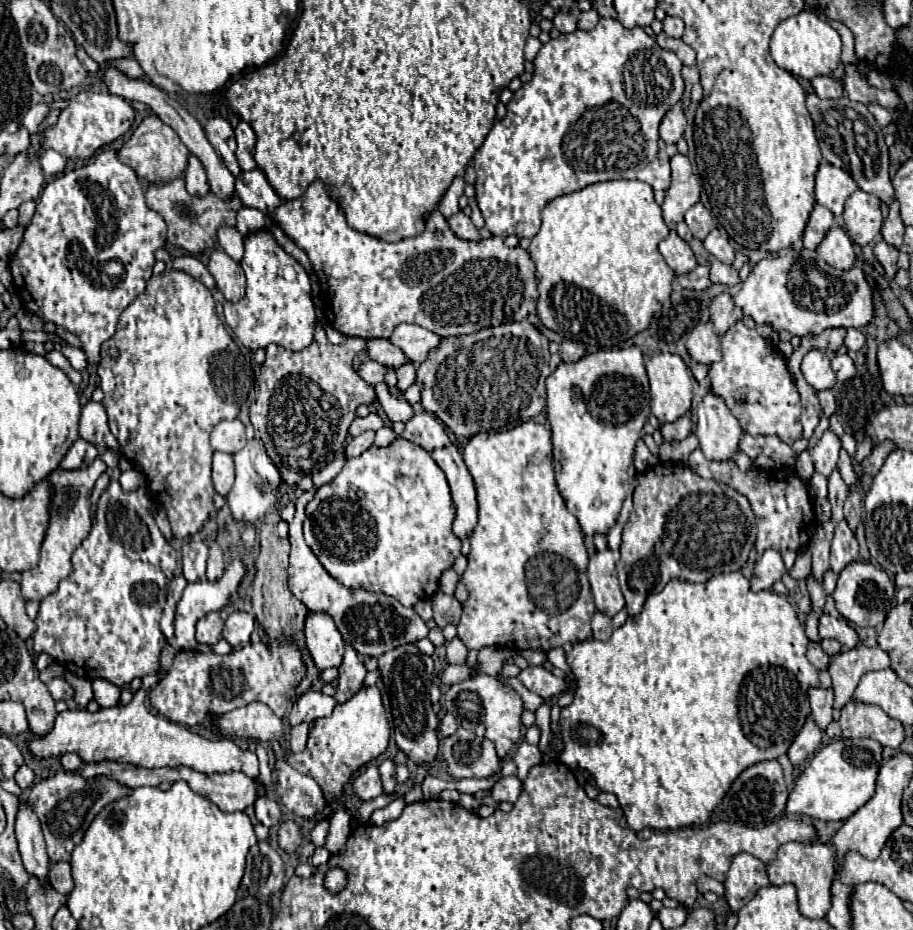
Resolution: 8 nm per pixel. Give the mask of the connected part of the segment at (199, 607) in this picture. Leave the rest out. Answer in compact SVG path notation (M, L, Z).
M234 554L230 564L224 568L224 574L216 580L216 582L210 582L208 578L202 578L200 582L188 582L184 594L182 594L182 600L178 602L178 608L176 608L176 632L174 632L174 638L170 640L170 644L176 648L176 650L194 650L198 646L196 638L194 638L194 624L198 618L202 618L204 614L208 612L214 612L214 610L222 610L228 600L232 598L232 594L238 590L238 586L242 584L246 576L246 564L242 560L242 554Z

